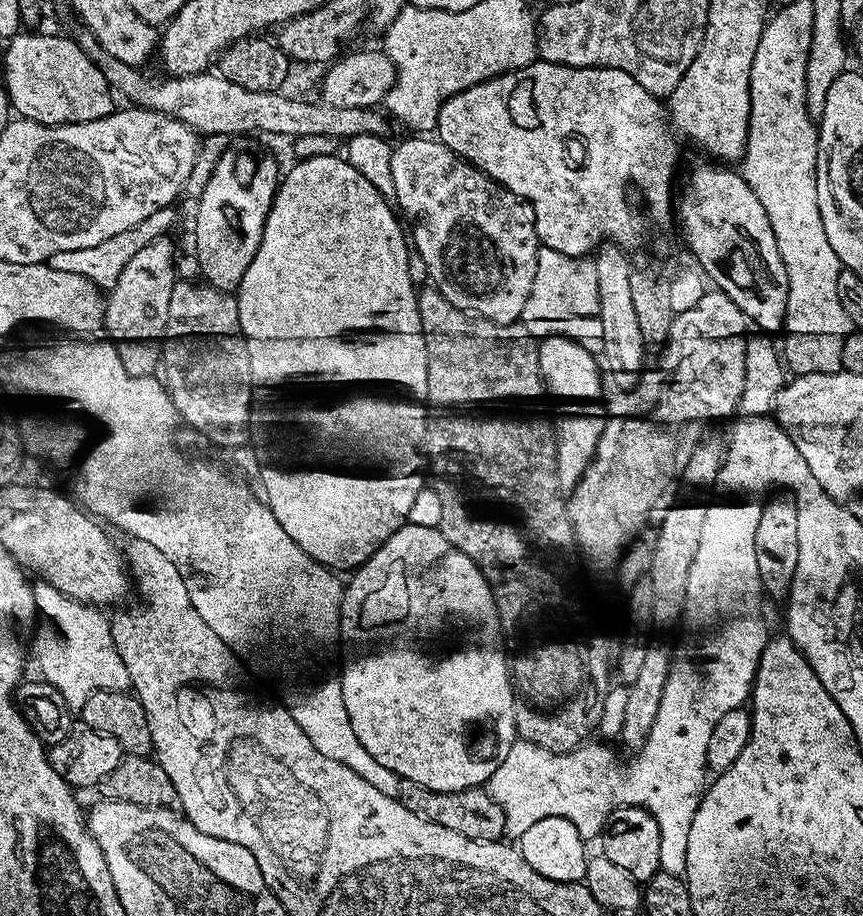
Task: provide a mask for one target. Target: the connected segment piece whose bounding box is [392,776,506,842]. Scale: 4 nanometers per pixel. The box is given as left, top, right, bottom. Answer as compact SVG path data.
M401 776L396 779L396 792L393 796L406 810L414 810L422 818L434 822L438 826L446 826L446 830L454 830L454 834L462 834L468 840L486 840L496 842L505 835L506 821L502 806L494 802L487 787L467 788L453 792L430 790L426 786L418 786Z

